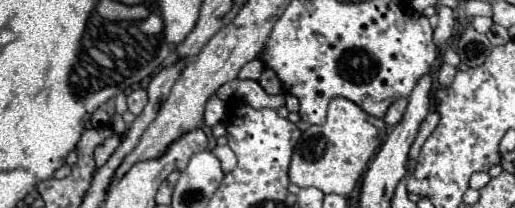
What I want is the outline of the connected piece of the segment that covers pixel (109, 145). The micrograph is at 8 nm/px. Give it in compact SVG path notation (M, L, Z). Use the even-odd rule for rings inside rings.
M115 132L111 138L107 138L97 150L95 150L95 170L99 170L109 158L111 158L111 154L117 150L117 146L121 144L121 140L119 140L119 136L121 136L121 132Z

